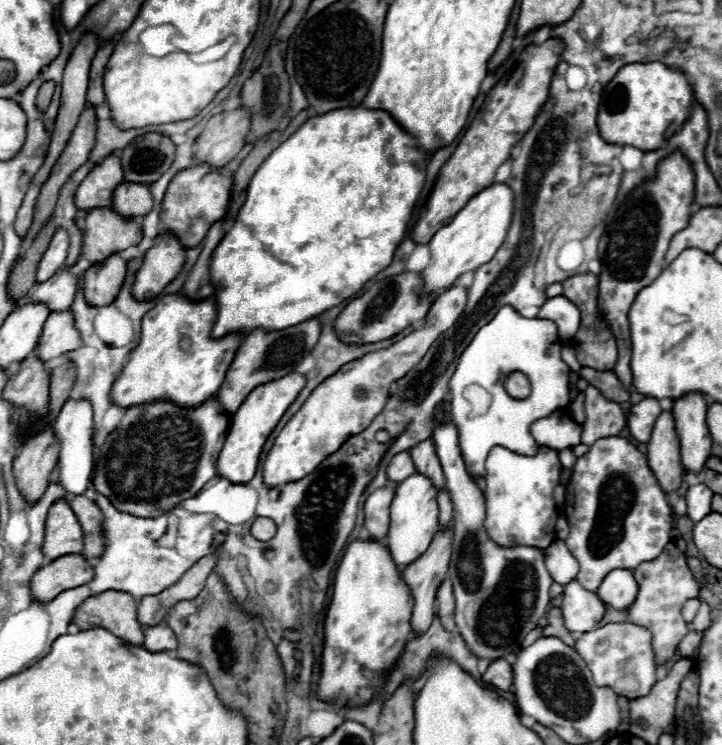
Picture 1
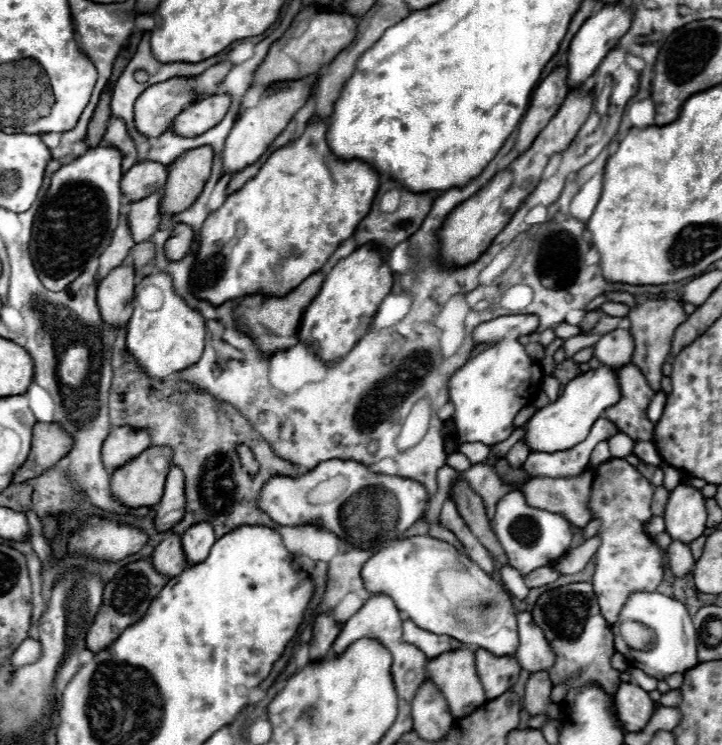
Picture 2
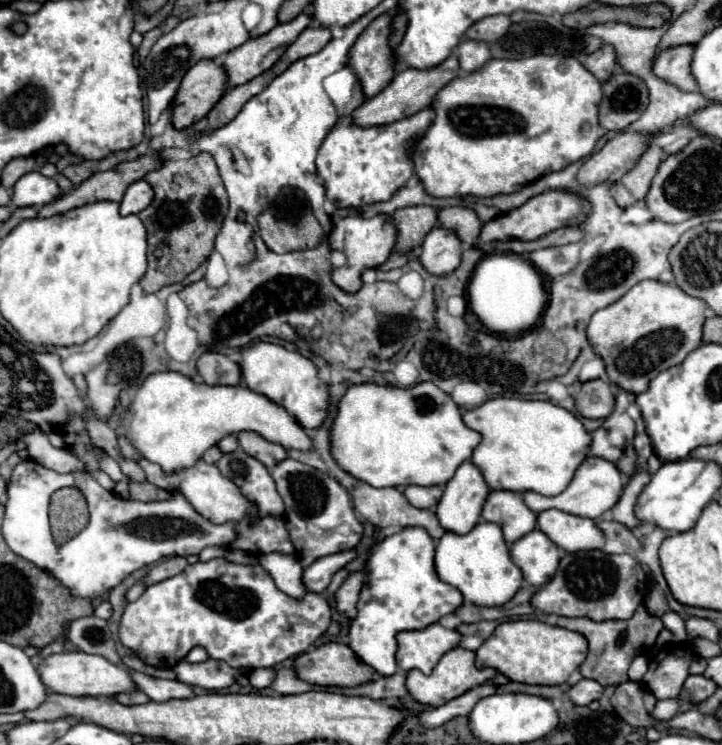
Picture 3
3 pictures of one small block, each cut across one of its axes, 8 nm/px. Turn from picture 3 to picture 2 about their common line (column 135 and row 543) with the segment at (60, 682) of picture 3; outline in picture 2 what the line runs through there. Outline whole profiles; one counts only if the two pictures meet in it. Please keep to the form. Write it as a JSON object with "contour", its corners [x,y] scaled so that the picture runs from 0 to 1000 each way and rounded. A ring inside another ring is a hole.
{"contour":[[[939,650],[925,668],[920,685],[922,714],[931,725],[956,730],[978,711],[978,668],[970,658]]]}

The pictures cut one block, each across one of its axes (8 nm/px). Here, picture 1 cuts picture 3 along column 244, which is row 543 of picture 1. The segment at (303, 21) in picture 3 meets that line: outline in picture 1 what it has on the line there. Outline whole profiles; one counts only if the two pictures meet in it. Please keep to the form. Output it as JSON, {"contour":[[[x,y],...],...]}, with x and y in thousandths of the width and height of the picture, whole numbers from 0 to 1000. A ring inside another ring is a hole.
{"contour":[[[94,671],[75,674],[75,679],[69,679],[64,693],[64,717],[58,730],[61,749],[72,754],[91,744],[108,744],[116,730],[114,725],[116,725],[116,717],[114,717],[111,701],[97,685]]]}

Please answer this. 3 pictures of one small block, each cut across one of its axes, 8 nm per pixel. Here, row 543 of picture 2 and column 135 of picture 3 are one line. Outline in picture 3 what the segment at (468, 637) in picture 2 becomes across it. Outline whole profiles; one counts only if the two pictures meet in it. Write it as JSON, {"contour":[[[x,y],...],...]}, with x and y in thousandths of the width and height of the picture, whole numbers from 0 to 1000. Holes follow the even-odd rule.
{"contour":[[[216,499],[191,521],[180,550],[172,556],[175,588],[199,615],[224,626],[227,634],[247,634],[269,626],[277,612],[299,599],[305,588],[332,577],[355,577],[371,593],[388,593],[396,604],[432,607],[432,585],[393,550],[393,545],[355,529],[341,518],[288,518],[271,515],[249,499]]]}

